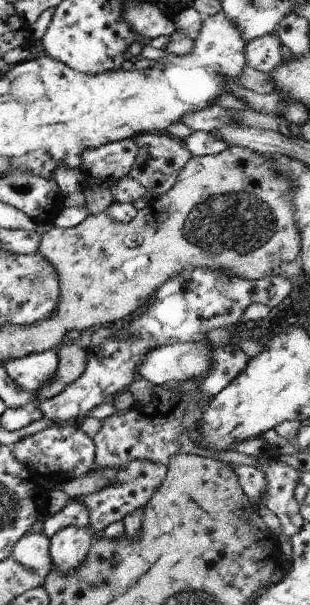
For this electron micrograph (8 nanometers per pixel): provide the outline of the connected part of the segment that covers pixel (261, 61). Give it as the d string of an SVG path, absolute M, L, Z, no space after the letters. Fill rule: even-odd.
M274 33L246 42L244 51L246 65L261 73L274 71L282 61L281 42Z

